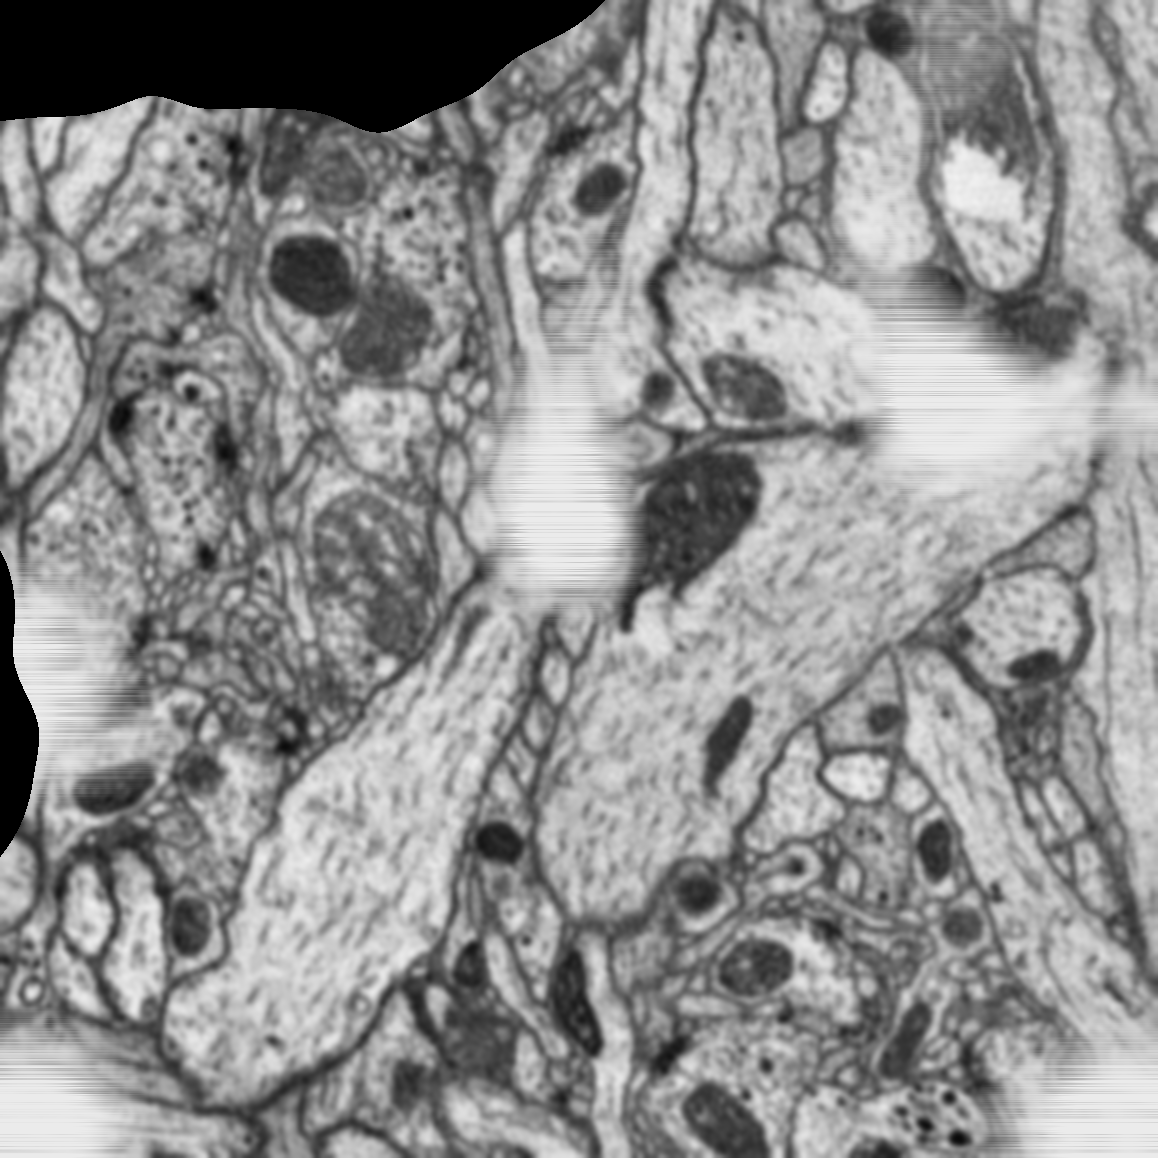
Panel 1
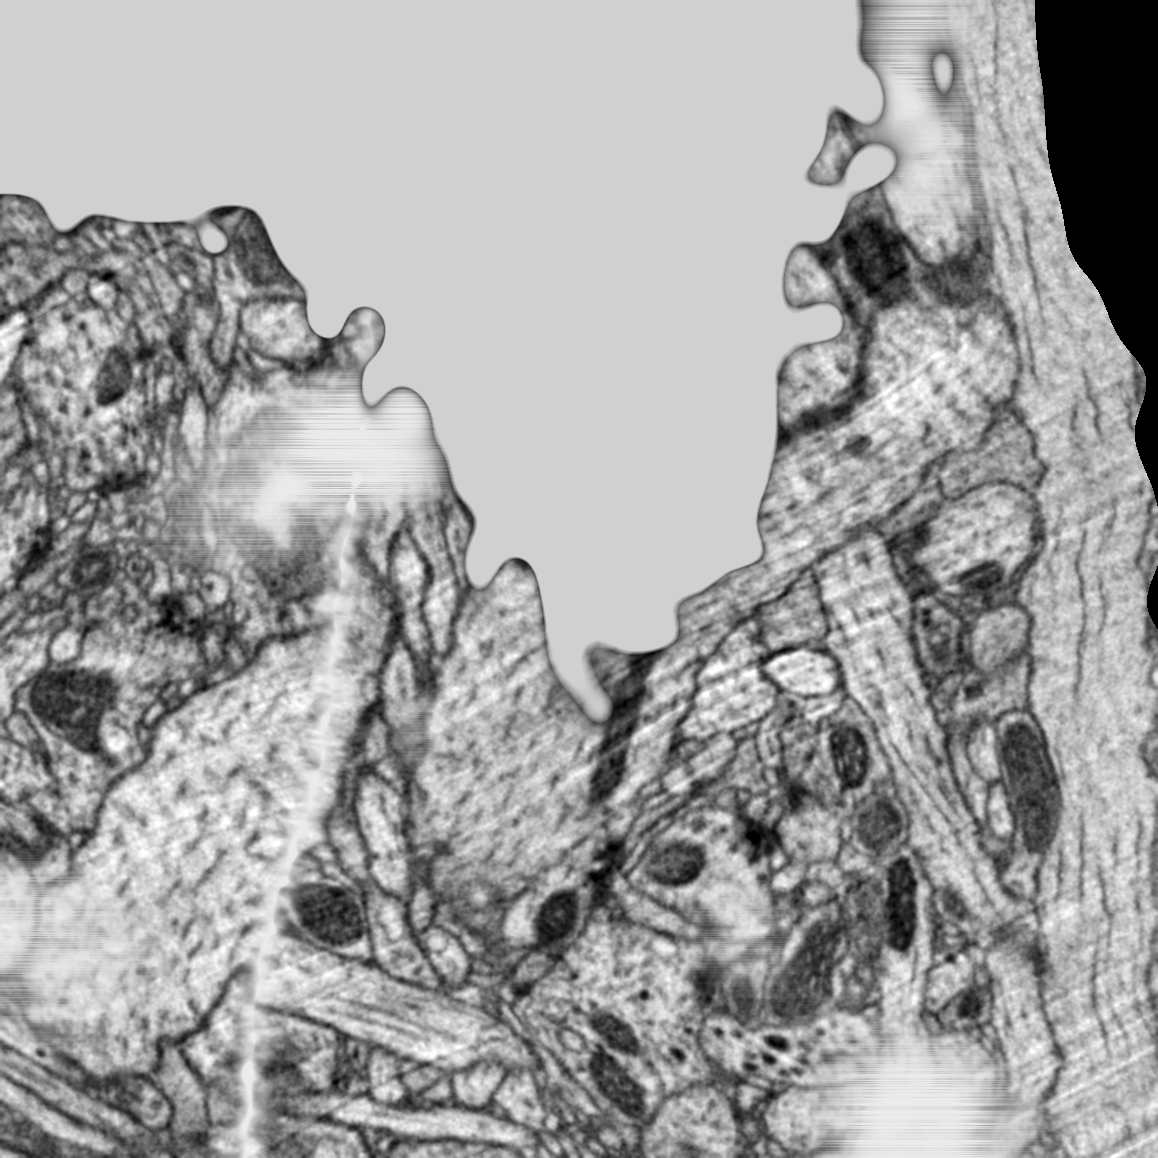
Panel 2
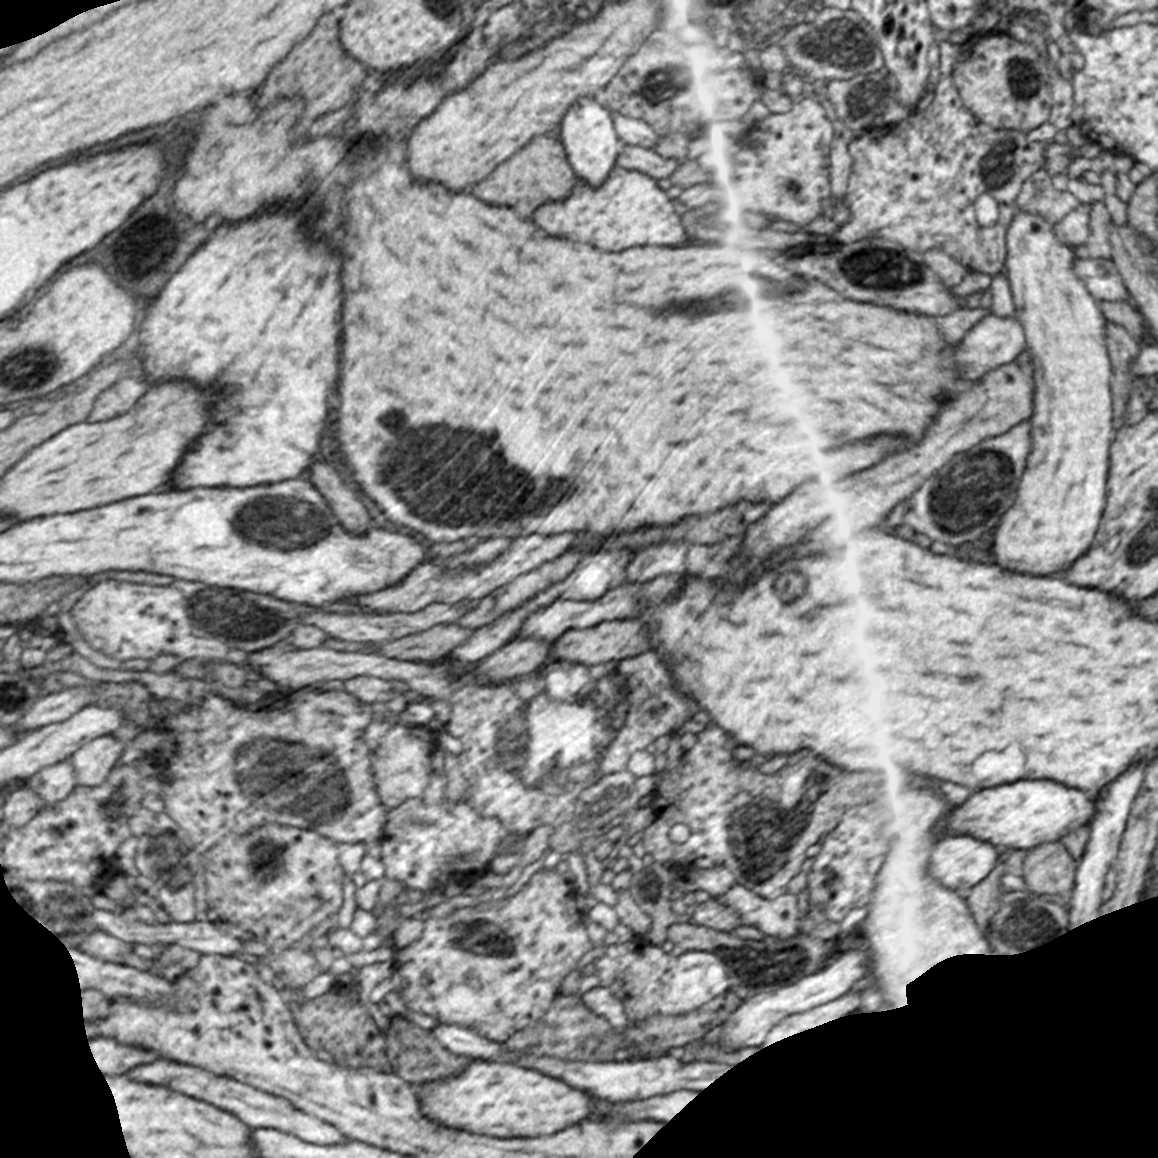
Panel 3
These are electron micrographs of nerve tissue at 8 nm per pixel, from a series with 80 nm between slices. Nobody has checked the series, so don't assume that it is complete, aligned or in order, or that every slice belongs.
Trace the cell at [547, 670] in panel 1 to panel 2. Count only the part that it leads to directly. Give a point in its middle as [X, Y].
[458, 524]

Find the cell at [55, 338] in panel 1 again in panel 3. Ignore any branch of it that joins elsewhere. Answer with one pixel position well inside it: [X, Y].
[506, 1100]

